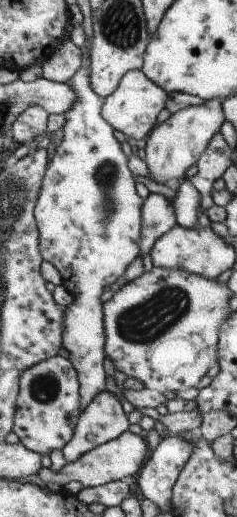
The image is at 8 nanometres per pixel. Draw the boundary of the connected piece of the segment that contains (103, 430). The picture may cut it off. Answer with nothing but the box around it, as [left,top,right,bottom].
[61,390,130,462]

